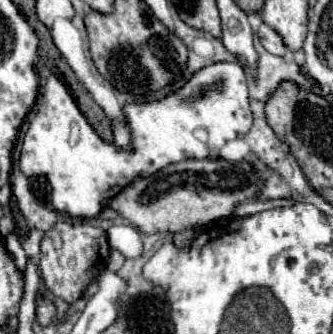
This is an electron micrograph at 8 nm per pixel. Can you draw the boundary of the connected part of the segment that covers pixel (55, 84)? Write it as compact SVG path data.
M216 62L216 64L204 66L202 70L194 72L192 78L176 92L164 98L172 102L164 102L164 100L140 102L140 104L128 102L124 106L124 116L130 128L130 150L124 150L116 146L114 142L102 140L96 134L92 124L86 120L86 116L76 106L64 81L57 75L50 74L44 86L42 106L24 136L24 154L20 154L20 170L27 177L44 174L48 178L52 186L52 206L56 210L66 212L74 218L94 218L110 202L110 198L116 196L128 184L132 184L132 180L148 178L156 174L160 168L166 168L180 160L214 158L230 140L236 140L252 126L246 74L238 62Z

